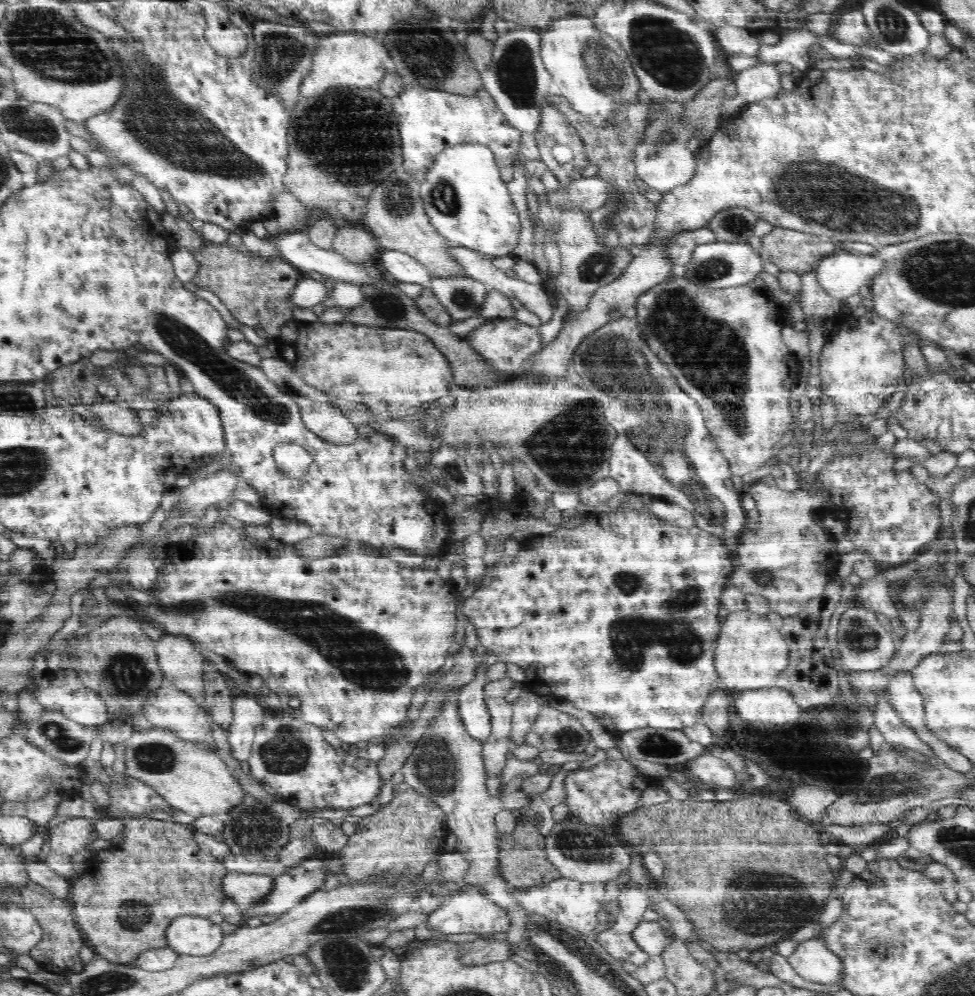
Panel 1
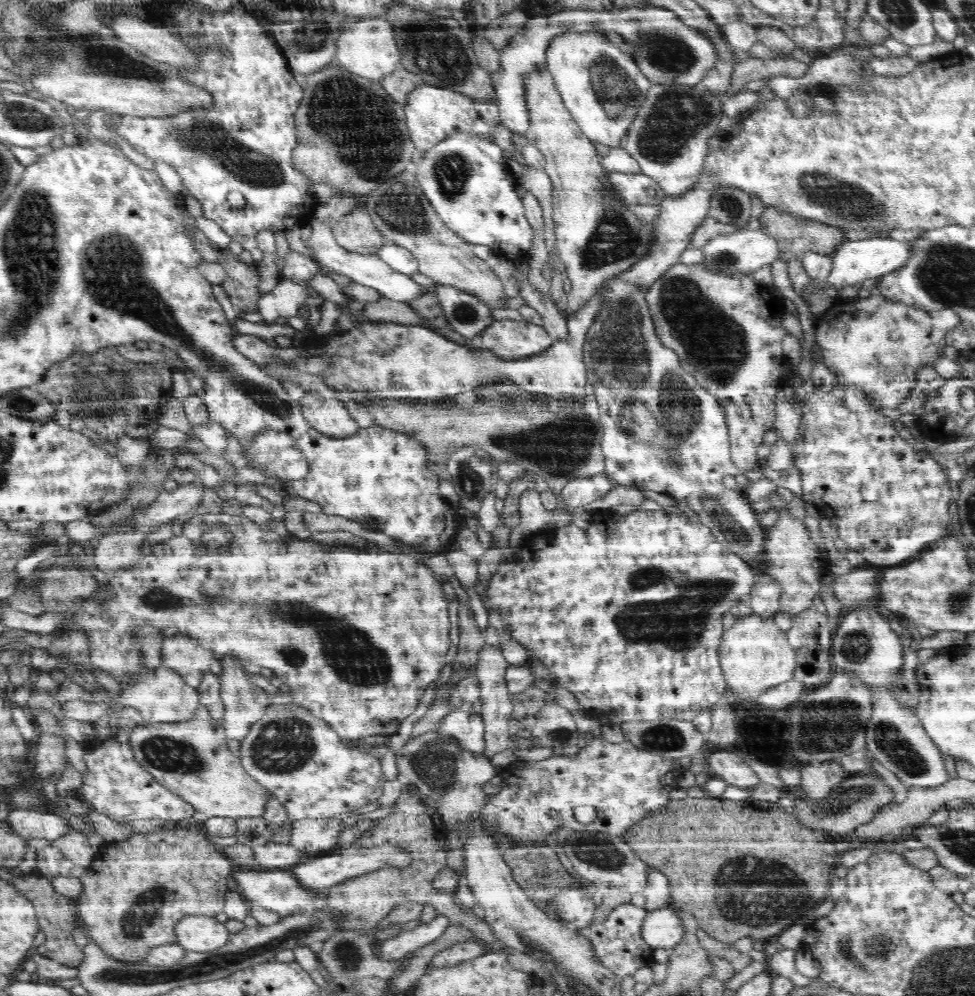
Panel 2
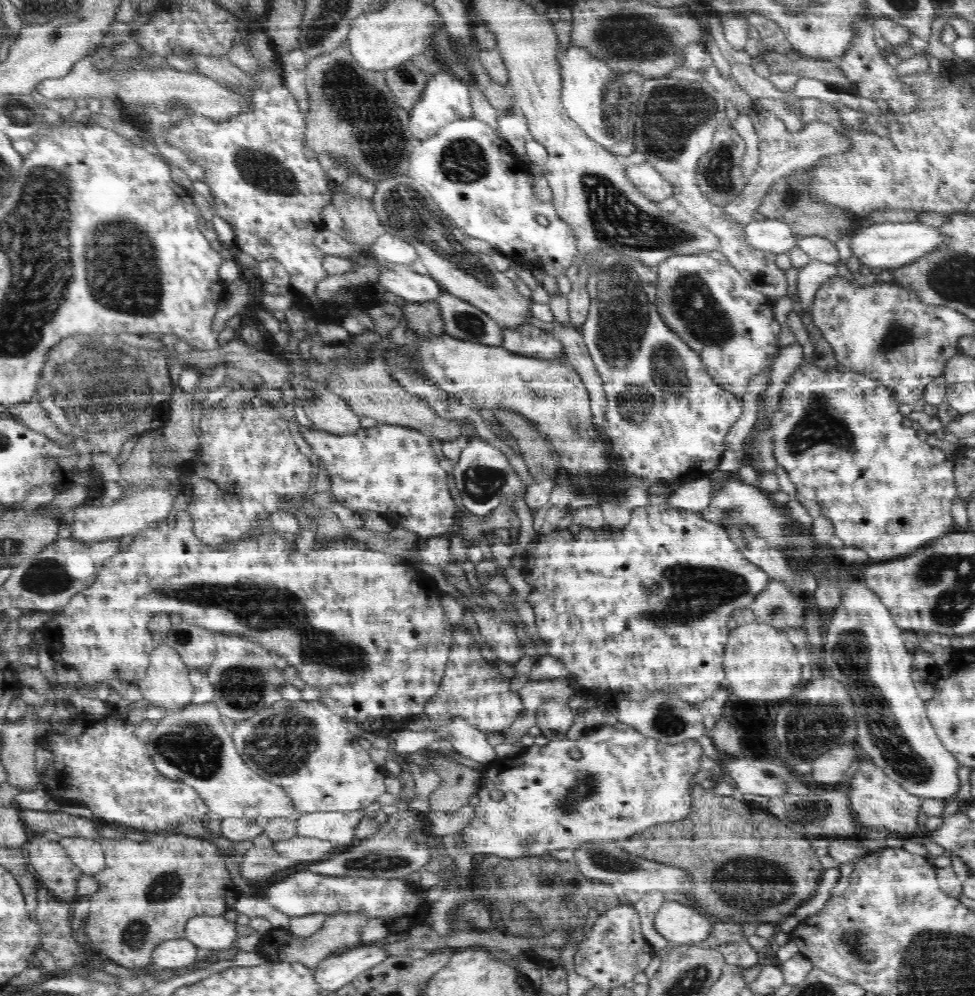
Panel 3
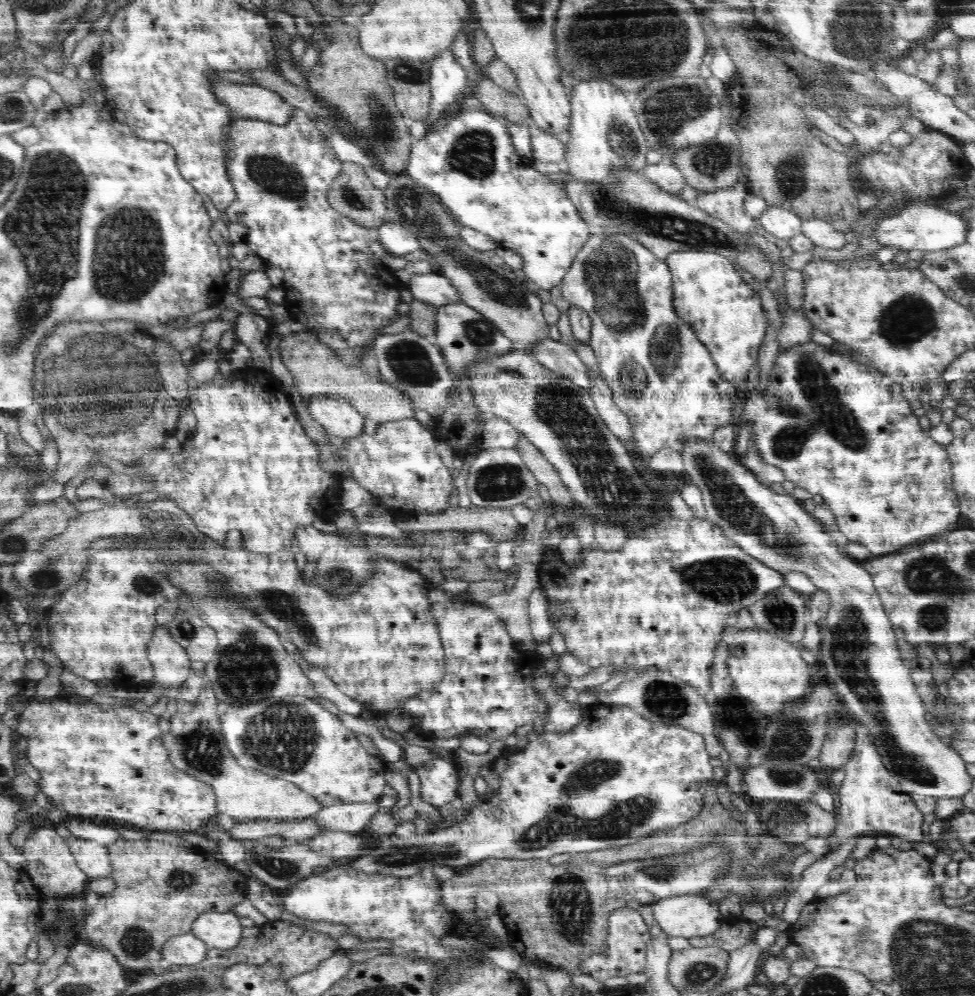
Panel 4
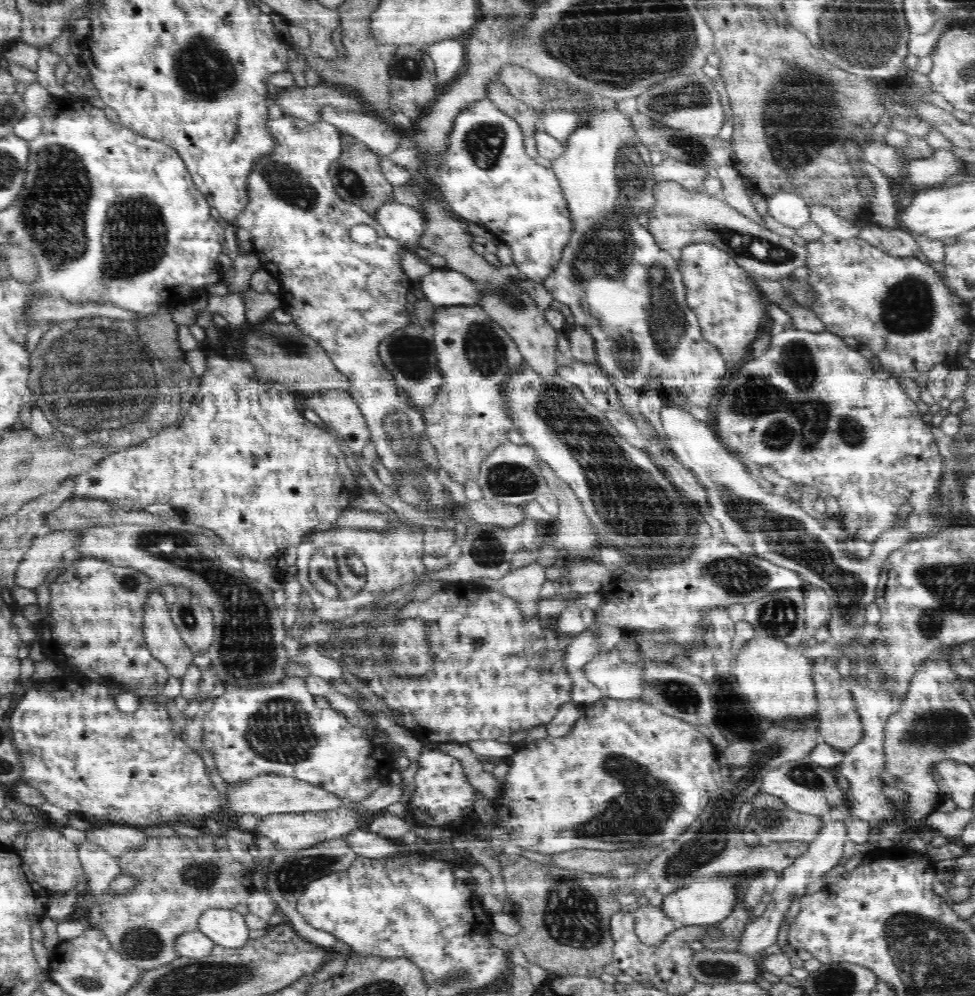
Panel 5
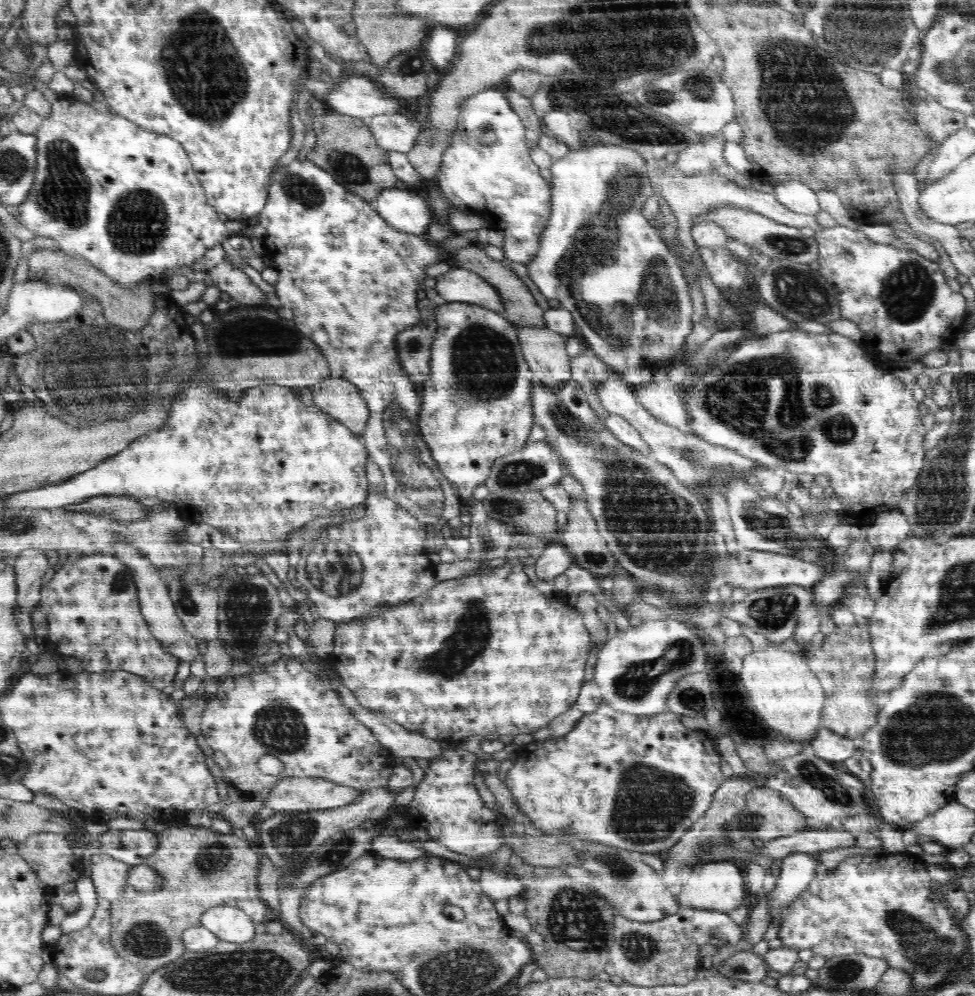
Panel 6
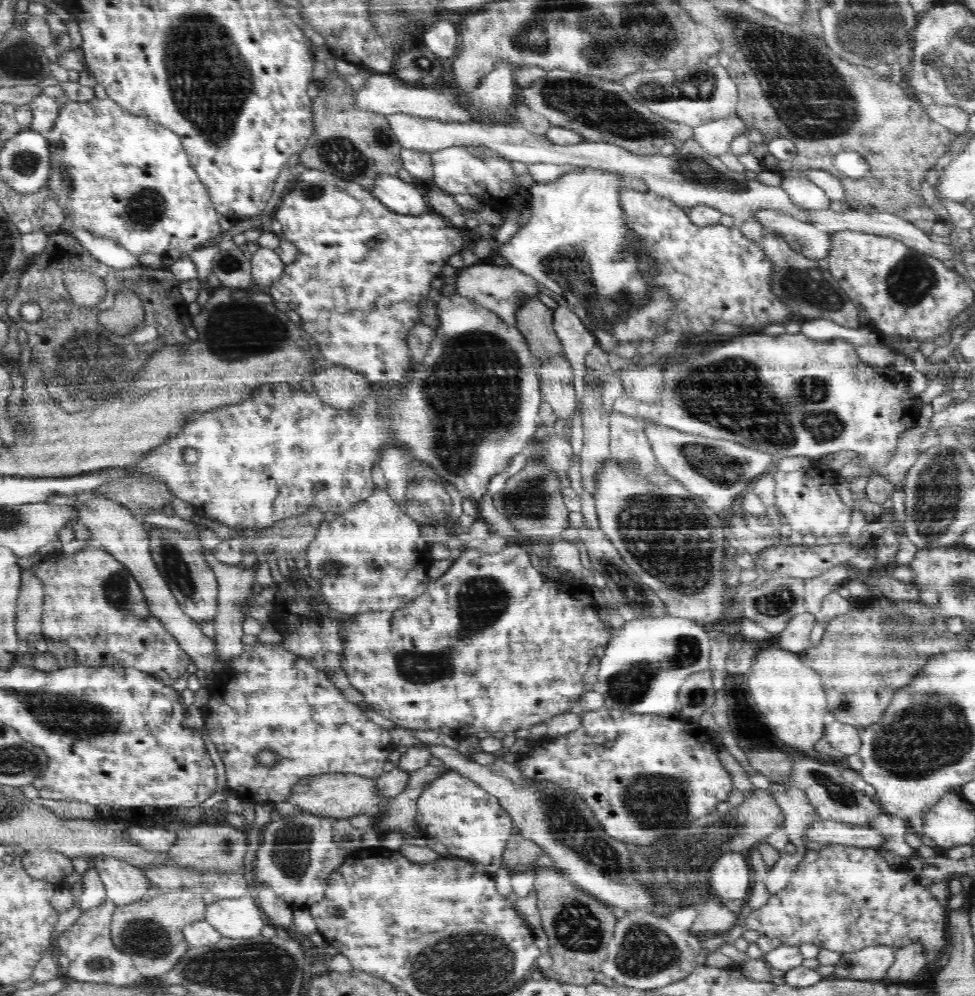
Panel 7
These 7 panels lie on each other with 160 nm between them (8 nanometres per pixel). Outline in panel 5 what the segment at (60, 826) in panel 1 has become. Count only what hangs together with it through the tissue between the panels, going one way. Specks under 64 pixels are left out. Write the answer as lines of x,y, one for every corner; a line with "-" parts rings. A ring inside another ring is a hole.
88,840
77,846
77,853
85,872
88,894
99,900
108,892
114,878
122,875
121,866
115,857

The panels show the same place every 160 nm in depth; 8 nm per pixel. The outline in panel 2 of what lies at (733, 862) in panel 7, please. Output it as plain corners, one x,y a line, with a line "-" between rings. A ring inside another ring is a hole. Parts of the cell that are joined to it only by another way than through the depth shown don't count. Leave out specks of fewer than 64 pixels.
664,906
646,913
641,935
646,944
654,948
674,948
684,936
685,926
677,917
677,911
673,907

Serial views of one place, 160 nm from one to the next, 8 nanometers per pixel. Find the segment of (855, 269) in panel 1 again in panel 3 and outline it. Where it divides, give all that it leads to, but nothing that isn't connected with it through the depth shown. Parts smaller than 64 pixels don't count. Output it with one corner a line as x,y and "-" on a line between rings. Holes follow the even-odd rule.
918,221
905,223
885,222
857,230
852,235
850,248
861,266
868,268
894,269
914,262
932,252
944,242
945,236
936,227
928,227

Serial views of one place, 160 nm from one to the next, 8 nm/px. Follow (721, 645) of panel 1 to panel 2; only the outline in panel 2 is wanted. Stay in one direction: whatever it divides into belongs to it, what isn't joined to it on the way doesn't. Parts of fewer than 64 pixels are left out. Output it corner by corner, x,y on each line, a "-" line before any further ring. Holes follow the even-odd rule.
757,615
736,619
732,627
723,632
718,654
727,688
744,698
756,698
772,686
793,680
797,666
796,653
787,641
786,632
778,629
773,619
764,619

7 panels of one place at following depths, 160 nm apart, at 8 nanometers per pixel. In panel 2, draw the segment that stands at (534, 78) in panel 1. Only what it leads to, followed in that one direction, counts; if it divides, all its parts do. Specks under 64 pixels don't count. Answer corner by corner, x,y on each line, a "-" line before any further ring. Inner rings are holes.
626,8
632,12
594,10
562,10
552,16
532,16
524,28
515,34
500,51
500,70
491,74
501,125
513,134
526,135
530,127
530,114
526,105
525,77
535,71
547,69
545,54
550,41
565,32
585,33
596,30
613,32
636,49
636,64
650,83
695,86
703,83
708,72
720,58
716,45
697,28
686,26
674,12
664,8

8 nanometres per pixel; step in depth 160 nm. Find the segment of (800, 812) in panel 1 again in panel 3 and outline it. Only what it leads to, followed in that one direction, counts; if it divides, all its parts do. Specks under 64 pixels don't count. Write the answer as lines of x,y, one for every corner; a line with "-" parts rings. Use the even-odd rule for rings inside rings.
856,745
836,746
834,750
824,752
812,761
812,780
819,786
843,784
847,779
846,771
859,752

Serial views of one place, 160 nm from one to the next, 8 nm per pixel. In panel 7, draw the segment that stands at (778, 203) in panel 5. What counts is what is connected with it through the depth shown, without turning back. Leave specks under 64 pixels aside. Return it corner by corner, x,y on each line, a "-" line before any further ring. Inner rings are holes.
804,175
784,176
781,184
788,197
801,209
826,210
831,204
824,191

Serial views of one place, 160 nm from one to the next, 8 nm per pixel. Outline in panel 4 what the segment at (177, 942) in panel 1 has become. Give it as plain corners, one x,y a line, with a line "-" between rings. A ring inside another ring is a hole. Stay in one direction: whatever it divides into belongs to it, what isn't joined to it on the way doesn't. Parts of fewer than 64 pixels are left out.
206,912
191,926
191,933
210,948
222,950
234,948
242,939
242,925
232,912

